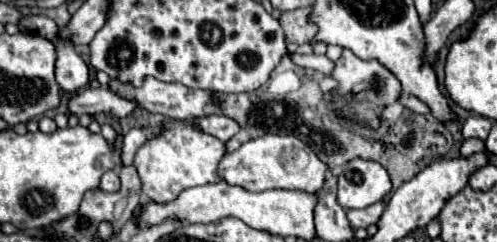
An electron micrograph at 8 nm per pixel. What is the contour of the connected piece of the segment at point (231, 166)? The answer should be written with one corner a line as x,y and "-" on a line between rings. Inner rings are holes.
265,134
261,138
245,142
239,150
227,152
219,162
219,174
229,184
243,186
251,192
263,192
271,188
307,190
317,194
323,188
329,166
317,158
317,154
295,136

